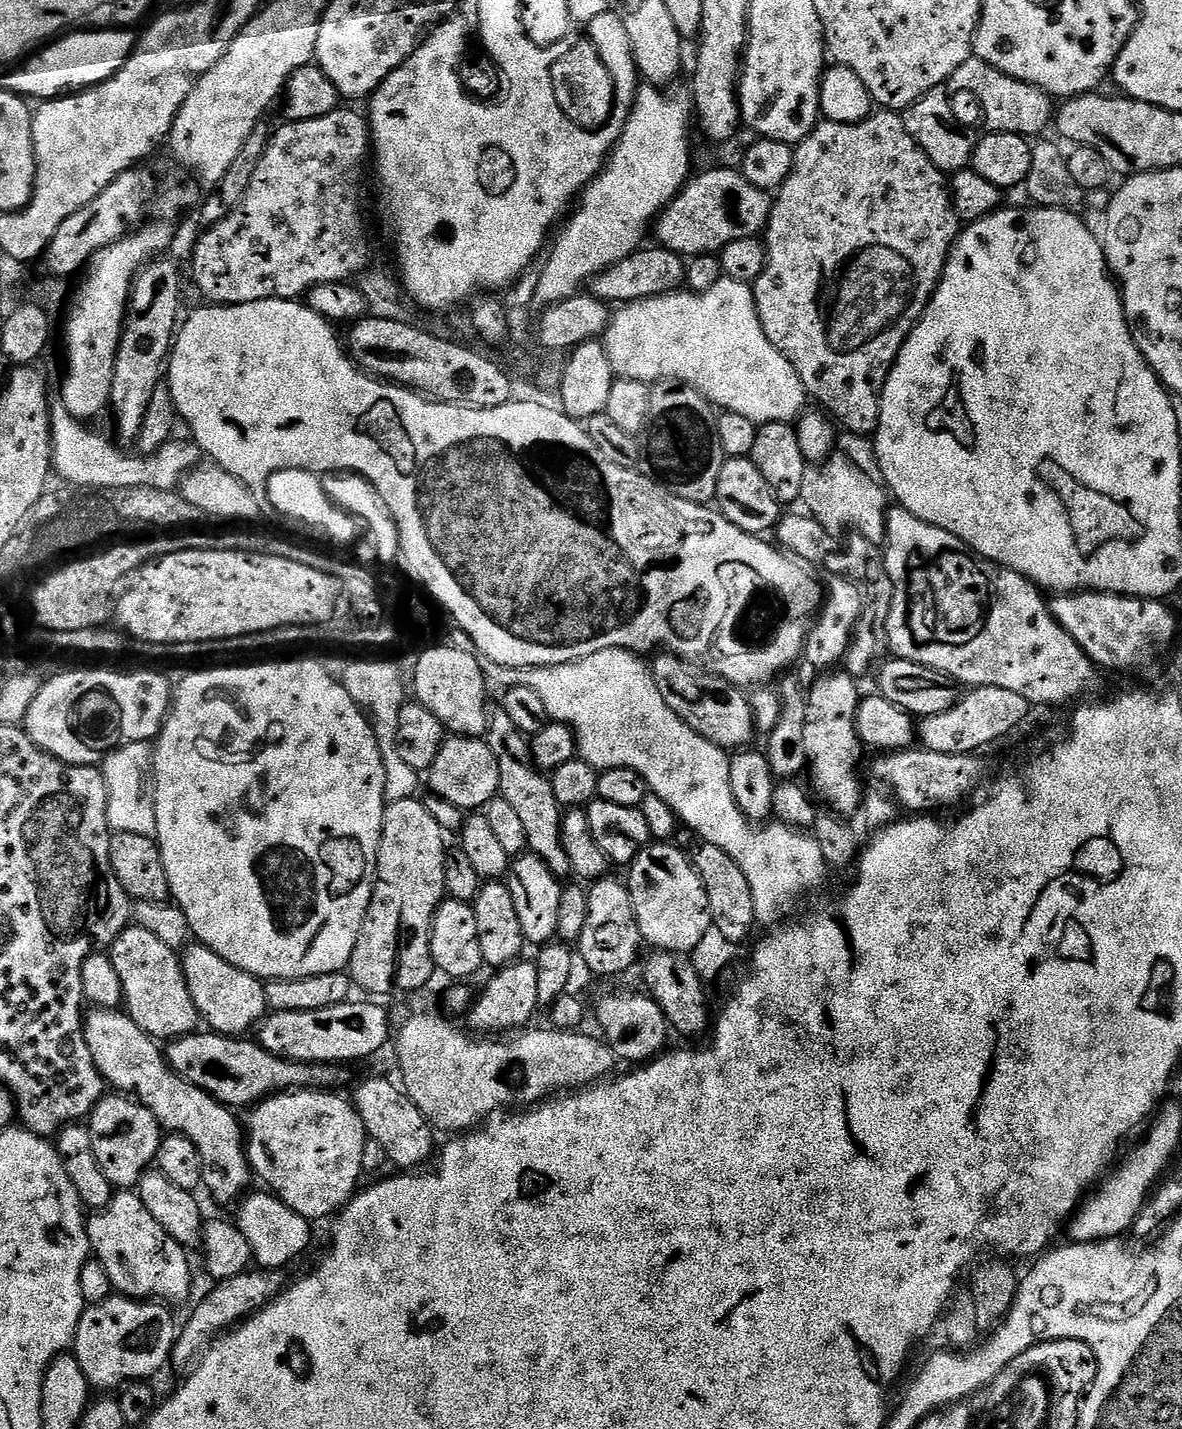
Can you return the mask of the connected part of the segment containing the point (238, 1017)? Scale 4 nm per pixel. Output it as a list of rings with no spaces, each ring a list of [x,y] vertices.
[[[199,942],[193,943],[183,953],[182,965],[190,998],[194,998],[194,1006],[200,1011],[203,1023],[211,1031],[221,1036],[240,1038],[251,1033],[248,1031],[252,1027],[253,1031],[265,1019],[269,1011],[268,999],[264,993],[264,984],[255,976],[230,966],[226,958],[214,954],[214,950]]]

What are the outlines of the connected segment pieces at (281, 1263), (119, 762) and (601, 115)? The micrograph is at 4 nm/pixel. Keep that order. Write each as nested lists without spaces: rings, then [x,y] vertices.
[[[268,1190],[263,1191],[253,1191],[239,1205],[238,1226],[242,1234],[246,1234],[246,1242],[250,1242],[253,1261],[261,1269],[284,1270],[291,1260],[298,1259],[311,1246],[313,1225],[302,1214],[290,1210],[290,1206],[280,1201],[279,1196]]]
[[[147,740],[123,744],[103,757],[104,785],[108,791],[108,827],[113,833],[156,835],[156,793],[152,778],[154,748]]]
[[[574,38],[560,40],[552,52],[547,71],[553,87],[552,98],[561,115],[576,121],[580,128],[587,128],[592,134],[612,131],[616,91],[606,54],[598,54],[587,38],[580,38],[580,41]]]

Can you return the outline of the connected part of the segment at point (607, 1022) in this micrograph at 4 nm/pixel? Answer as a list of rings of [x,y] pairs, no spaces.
[[[608,992],[596,1000],[596,1020],[604,1031],[603,1039],[619,1059],[621,1056],[624,1060],[636,1060],[632,1062],[655,1060],[669,1047],[670,1025],[662,1006],[658,1006],[651,996],[640,992]]]

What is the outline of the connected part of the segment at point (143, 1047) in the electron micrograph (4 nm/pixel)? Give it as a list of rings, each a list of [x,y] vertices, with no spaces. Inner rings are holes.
[[[93,1007],[91,1011],[84,1017],[84,1037],[86,1038],[86,1046],[90,1046],[90,1054],[94,1058],[96,1069],[99,1070],[101,1076],[111,1087],[112,1084],[116,1087],[113,1089],[117,1093],[127,1094],[146,1105],[165,1133],[179,1134],[190,1138],[190,1142],[194,1142],[194,1146],[202,1158],[202,1166],[204,1167],[203,1187],[205,1189],[208,1187],[212,1191],[212,1196],[218,1203],[234,1203],[233,1205],[235,1205],[253,1187],[251,1184],[252,1180],[254,1181],[254,1169],[248,1163],[246,1136],[242,1131],[241,1121],[240,1124],[236,1121],[237,1113],[221,1104],[209,1092],[203,1092],[198,1086],[186,1082],[177,1072],[172,1071],[168,1067],[168,1061],[161,1045],[152,1037],[147,1036],[132,1021],[132,1017],[128,1015],[127,1011],[98,1007]]]

